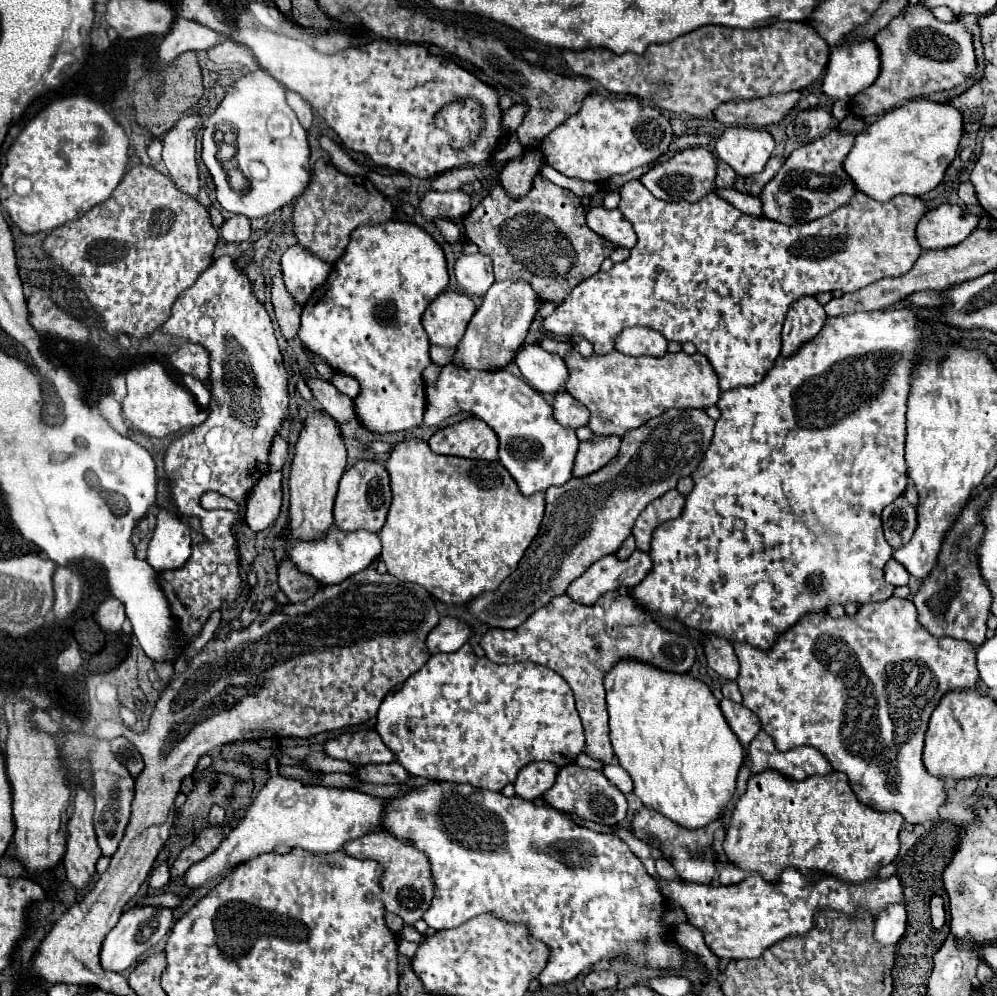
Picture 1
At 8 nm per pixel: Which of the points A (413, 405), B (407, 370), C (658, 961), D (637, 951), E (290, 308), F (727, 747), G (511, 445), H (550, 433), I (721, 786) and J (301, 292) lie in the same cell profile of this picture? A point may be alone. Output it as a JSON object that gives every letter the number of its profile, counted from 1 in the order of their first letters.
{"A":1,"B":1,"C":2,"D":2,"E":3,"F":4,"G":5,"H":5,"I":4,"J":6}

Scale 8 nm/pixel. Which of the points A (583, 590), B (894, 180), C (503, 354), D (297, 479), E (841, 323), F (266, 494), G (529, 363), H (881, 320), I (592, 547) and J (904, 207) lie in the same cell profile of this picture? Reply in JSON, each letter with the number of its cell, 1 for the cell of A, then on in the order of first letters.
{"A":1,"B":2,"C":3,"D":4,"E":5,"F":6,"G":7,"H":5,"I":8,"J":9}

